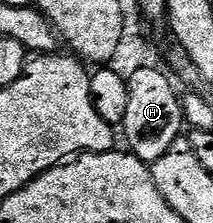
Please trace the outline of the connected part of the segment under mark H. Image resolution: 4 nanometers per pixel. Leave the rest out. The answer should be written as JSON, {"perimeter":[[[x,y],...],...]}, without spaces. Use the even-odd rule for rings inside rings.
{"perimeter":[[[154,67],[135,71],[134,75],[128,77],[130,100],[122,122],[122,137],[123,140],[124,137],[128,140],[127,148],[130,152],[145,163],[162,159],[162,155],[166,155],[170,147],[181,140],[186,129],[182,97],[179,92],[176,94],[176,89],[172,86],[173,78],[169,77]]]}

